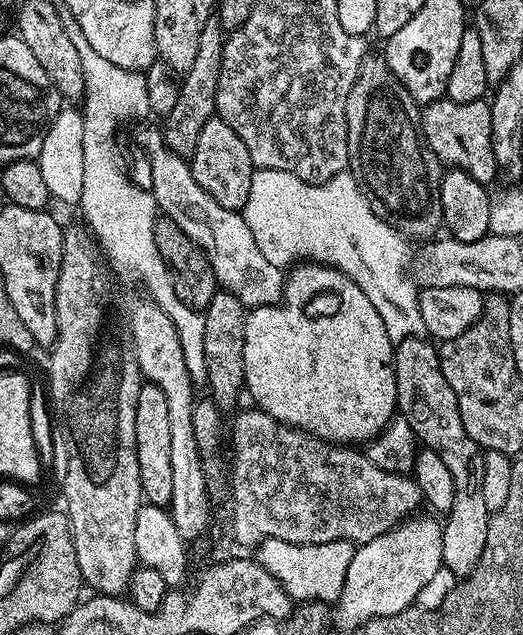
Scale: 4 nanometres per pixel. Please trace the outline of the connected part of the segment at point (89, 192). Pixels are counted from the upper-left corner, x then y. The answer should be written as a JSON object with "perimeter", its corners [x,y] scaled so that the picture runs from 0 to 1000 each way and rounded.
{"perimeter":[[[140,28],[124,30],[124,44],[136,58],[136,66],[143,69],[143,77],[151,77],[151,90],[159,101],[159,121],[163,123],[163,148],[159,151],[159,298],[151,321],[155,339],[163,343],[161,353],[174,362],[176,372],[189,381],[207,416],[239,439],[256,439],[262,446],[277,450],[283,469],[335,512],[342,524],[342,543],[350,543],[350,569],[358,569],[358,587],[369,595],[371,605],[392,603],[396,594],[396,556],[388,550],[388,512],[392,498],[382,488],[361,483],[337,466],[335,449],[331,447],[333,431],[315,416],[312,405],[296,386],[296,351],[304,340],[300,318],[291,299],[268,294],[262,288],[247,283],[247,276],[239,271],[239,257],[231,252],[231,238],[224,233],[224,198],[237,187],[262,187],[268,181],[287,180],[285,161],[281,159],[281,134],[277,120],[266,112],[245,112],[228,102],[216,102],[205,96],[205,90],[189,90],[174,71],[166,71],[166,58],[151,46],[151,39]]]}

